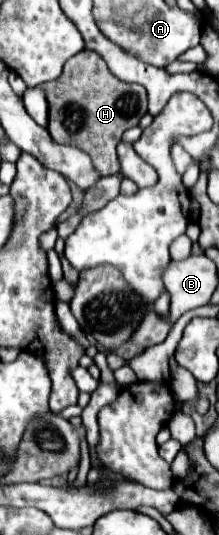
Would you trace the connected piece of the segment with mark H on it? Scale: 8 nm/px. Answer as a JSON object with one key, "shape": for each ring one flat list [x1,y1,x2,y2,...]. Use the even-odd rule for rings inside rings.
{"shape":[[82,50,66,62,60,78,42,84,42,88,48,98,48,132,52,140,84,150,100,176,118,174,116,144,122,134,128,128,138,126,140,118,148,112,144,86,122,82,108,70,106,62,96,52]]}

